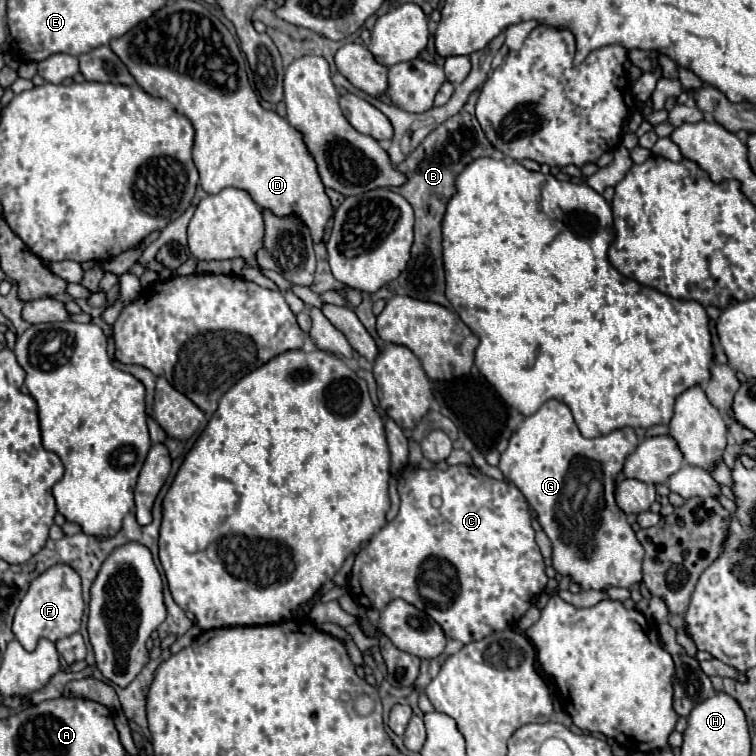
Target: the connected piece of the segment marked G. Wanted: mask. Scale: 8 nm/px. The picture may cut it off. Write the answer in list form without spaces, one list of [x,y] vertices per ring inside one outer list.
[[[559,400],[545,402],[531,416],[515,414],[513,418],[509,418],[507,426],[513,434],[509,438],[507,450],[501,454],[499,470],[523,492],[523,496],[535,510],[537,522],[551,540],[553,568],[561,576],[569,576],[571,582],[581,586],[581,590],[605,592],[607,588],[631,588],[635,584],[641,584],[643,546],[639,544],[633,528],[627,524],[627,518],[613,496],[619,472],[623,470],[627,456],[639,444],[635,432],[631,428],[621,428],[607,436],[583,438],[571,410]]]

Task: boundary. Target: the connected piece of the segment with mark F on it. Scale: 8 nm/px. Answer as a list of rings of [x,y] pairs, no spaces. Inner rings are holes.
[[[55,564],[31,582],[15,612],[13,634],[25,650],[33,650],[39,638],[49,638],[51,642],[57,642],[65,636],[79,632],[83,610],[85,602],[81,596],[81,576],[67,564]]]

